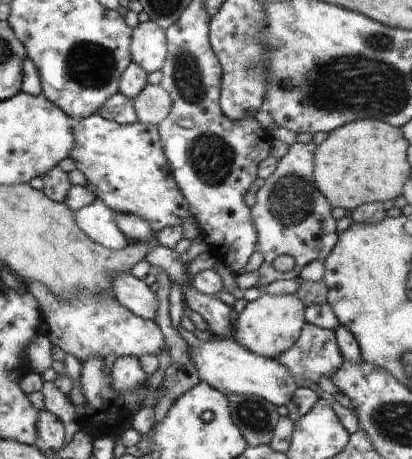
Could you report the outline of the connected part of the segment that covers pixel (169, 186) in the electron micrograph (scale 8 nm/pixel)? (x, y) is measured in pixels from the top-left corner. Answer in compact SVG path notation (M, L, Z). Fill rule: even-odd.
M93 113L89 117L71 120L75 145L69 152L69 157L75 161L75 167L83 172L87 183L95 187L98 199L115 213L131 214L142 217L155 233L167 226L182 226L188 221L195 221L189 202L178 188L172 176L172 167L164 154L163 141L160 139L158 127L153 124L144 124L139 121L132 124L120 124L106 120Z

